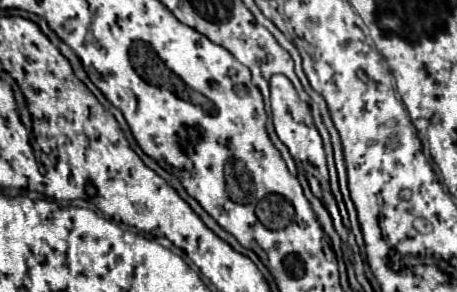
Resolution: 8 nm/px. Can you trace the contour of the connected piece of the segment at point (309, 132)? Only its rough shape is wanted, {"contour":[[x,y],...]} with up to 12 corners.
{"contour":[[283,74],[271,78],[279,140],[305,168],[311,192],[335,200],[311,110]]}

